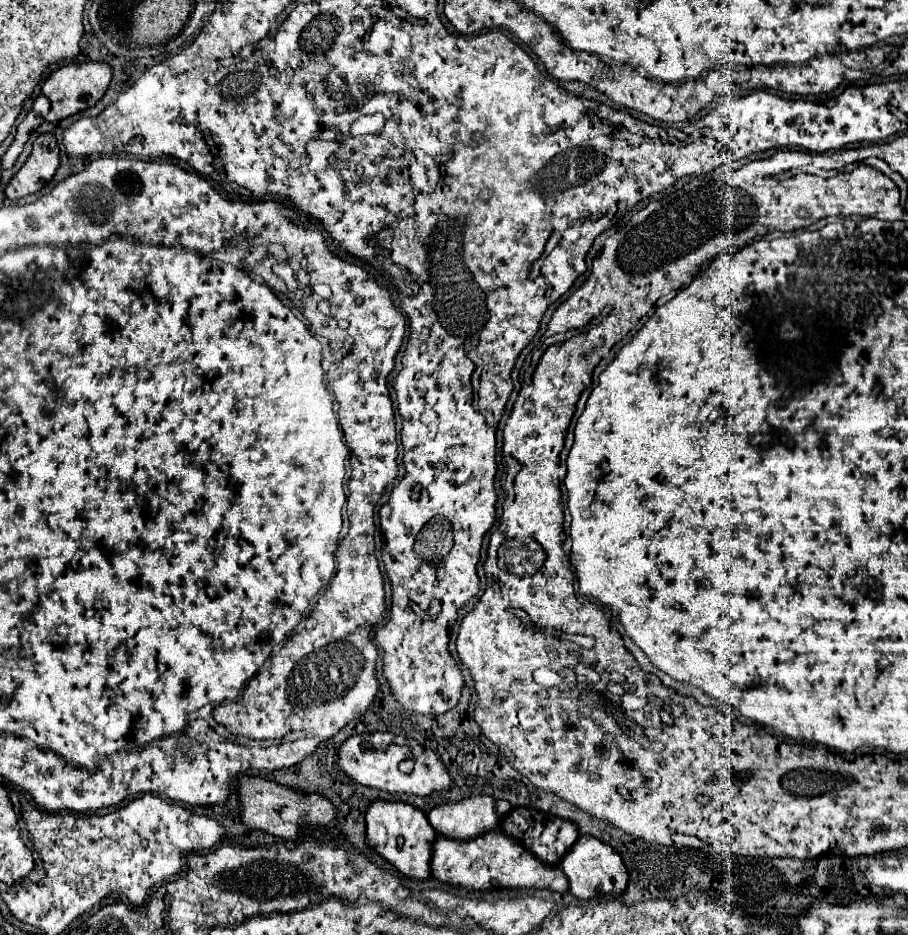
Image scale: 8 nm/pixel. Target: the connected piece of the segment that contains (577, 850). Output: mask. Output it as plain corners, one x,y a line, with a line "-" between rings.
583,836
575,842
575,846
561,860
561,870
569,880
571,894
577,896
579,900
591,900
597,896
619,896
625,892
627,880
629,880
629,874
621,856
609,844
603,844
601,840
591,836

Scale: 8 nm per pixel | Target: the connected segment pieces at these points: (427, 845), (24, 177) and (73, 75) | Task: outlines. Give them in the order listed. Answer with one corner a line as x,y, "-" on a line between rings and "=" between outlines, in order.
377,800
367,810
367,846
373,848
381,858
393,864
405,878
427,880
431,876
431,856
437,832
427,820
427,814
411,804
403,802
383,802
=
53,132
41,134
33,142
33,152
23,164
23,168
11,178
5,188
9,200
19,200
23,196
35,194
41,190
55,174
59,166
59,146
=
83,62
83,64
61,66
45,80
45,84
41,88
43,94
51,100
51,110
45,118
49,122
59,122
71,114
77,114
77,112
83,112
83,110
95,106
103,98
111,78
113,78
113,70
109,64
103,64
103,62

